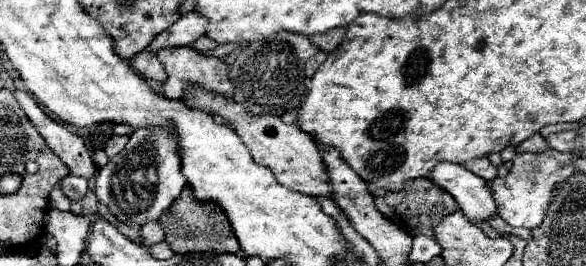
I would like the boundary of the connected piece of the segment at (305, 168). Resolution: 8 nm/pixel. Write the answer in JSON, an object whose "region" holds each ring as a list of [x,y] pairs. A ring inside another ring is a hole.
{"region":[[[197,94],[197,102],[201,102],[201,106],[197,106],[197,110],[203,110],[207,114],[219,114],[227,122],[231,122],[235,126],[235,132],[239,134],[239,138],[251,150],[253,160],[257,164],[269,168],[283,186],[287,186],[289,190],[307,194],[307,196],[333,198],[333,186],[331,186],[327,166],[323,164],[317,144],[305,132],[301,132],[295,124],[285,124],[277,116],[269,116],[269,114],[253,116],[237,102],[221,102],[221,98],[207,98],[207,96],[209,94]]]}

